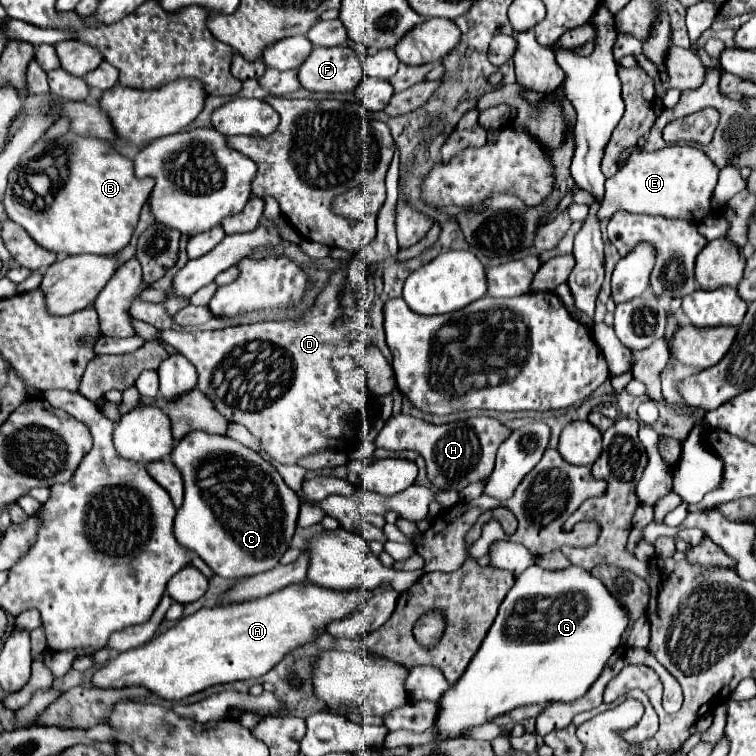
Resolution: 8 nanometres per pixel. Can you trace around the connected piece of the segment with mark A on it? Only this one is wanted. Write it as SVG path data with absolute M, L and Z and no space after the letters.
M310 582L290 584L264 598L200 608L180 618L150 642L120 652L92 674L96 688L144 686L164 700L182 700L214 684L266 674L284 654L318 636L328 622L348 616L370 596L368 590L336 592Z

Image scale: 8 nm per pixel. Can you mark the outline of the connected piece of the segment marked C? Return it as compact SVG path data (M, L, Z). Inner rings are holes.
M190 432L184 436L172 450L172 462L184 480L184 502L174 518L176 540L184 548L194 550L214 570L214 574L224 578L246 578L272 570L290 546L300 510L296 492L286 486L280 472L258 452L246 448L234 438L208 432Z

